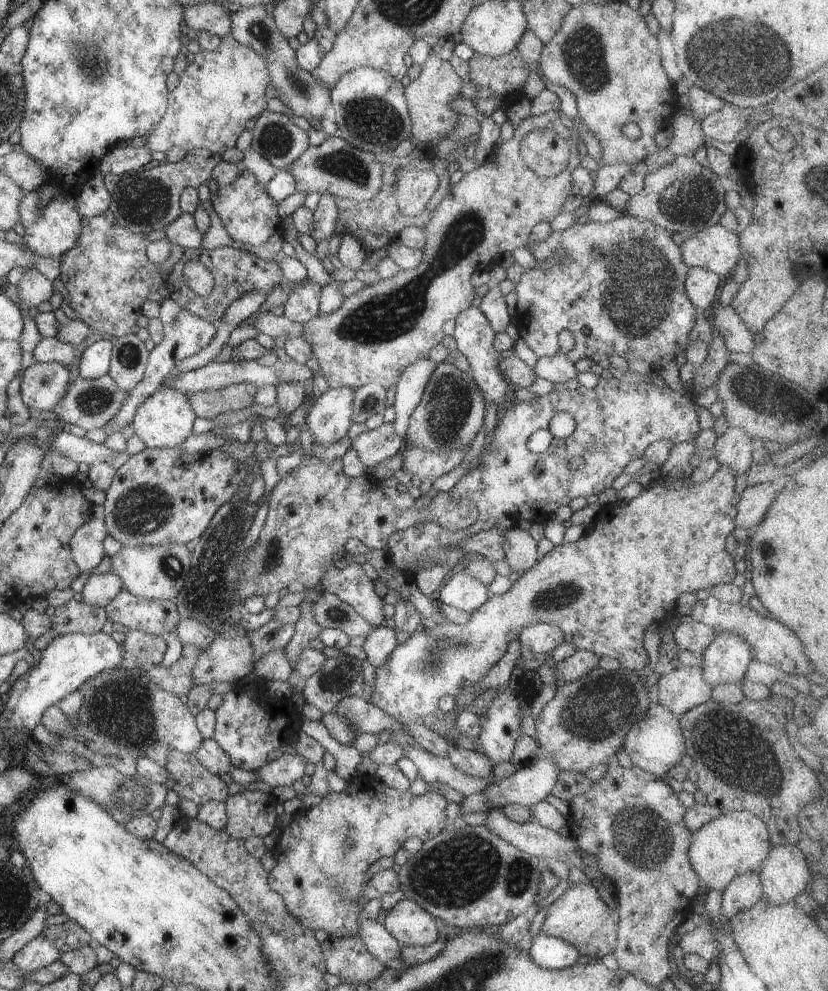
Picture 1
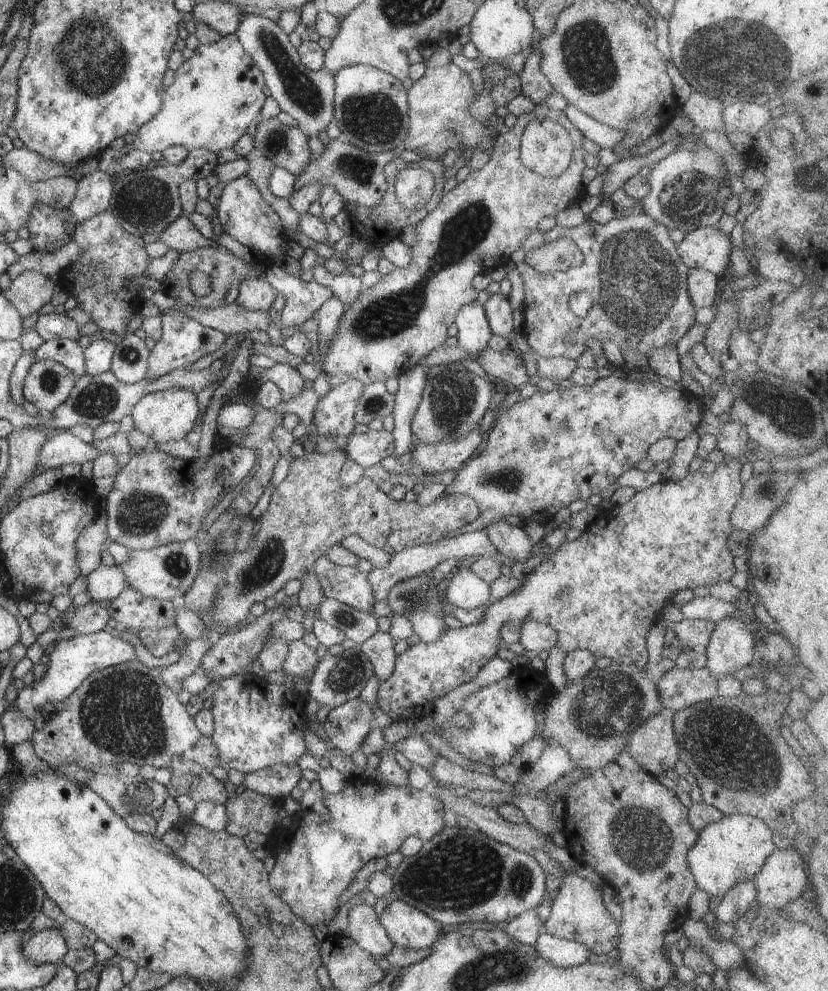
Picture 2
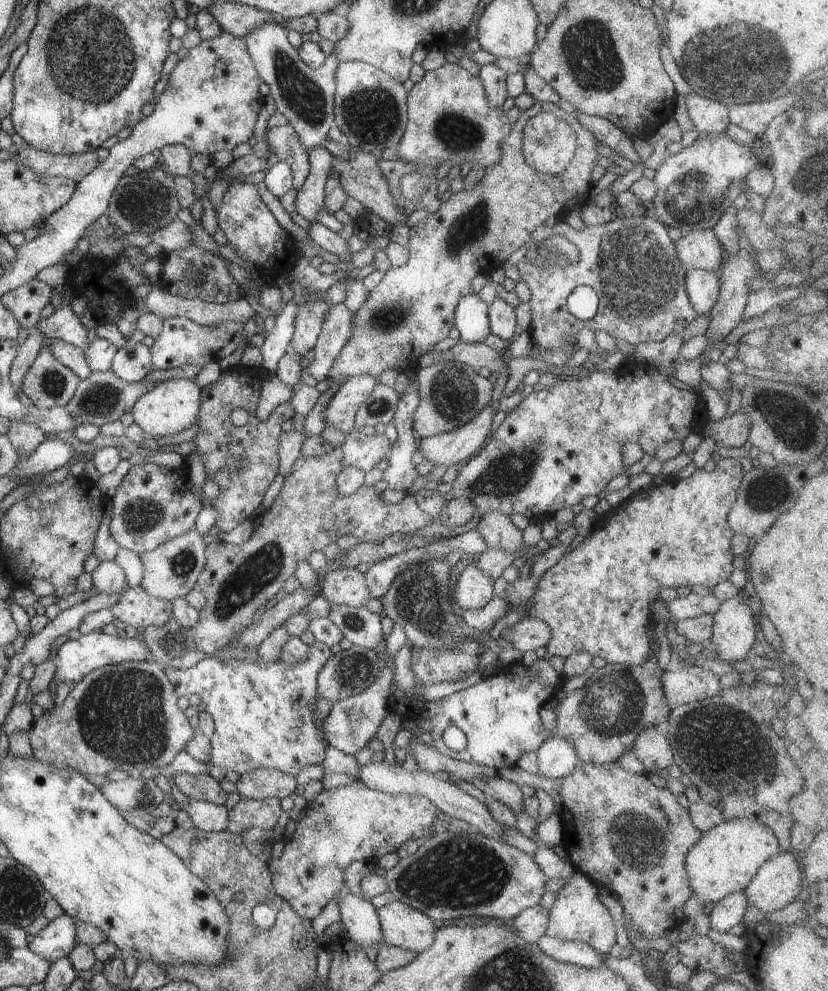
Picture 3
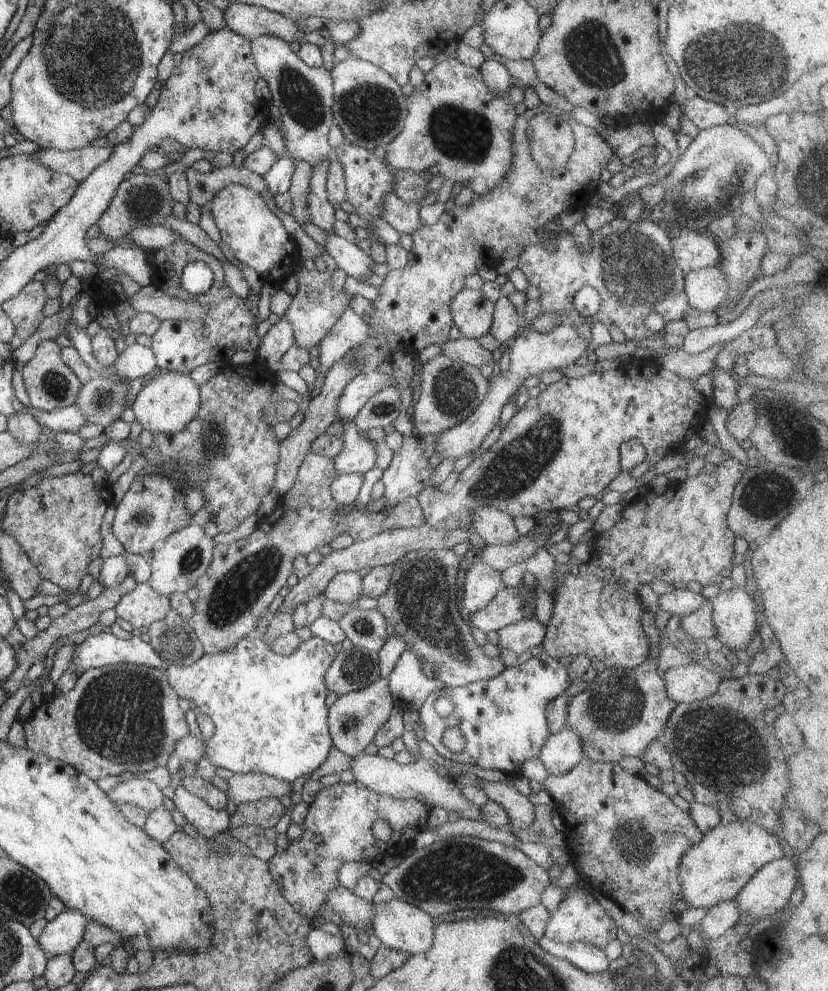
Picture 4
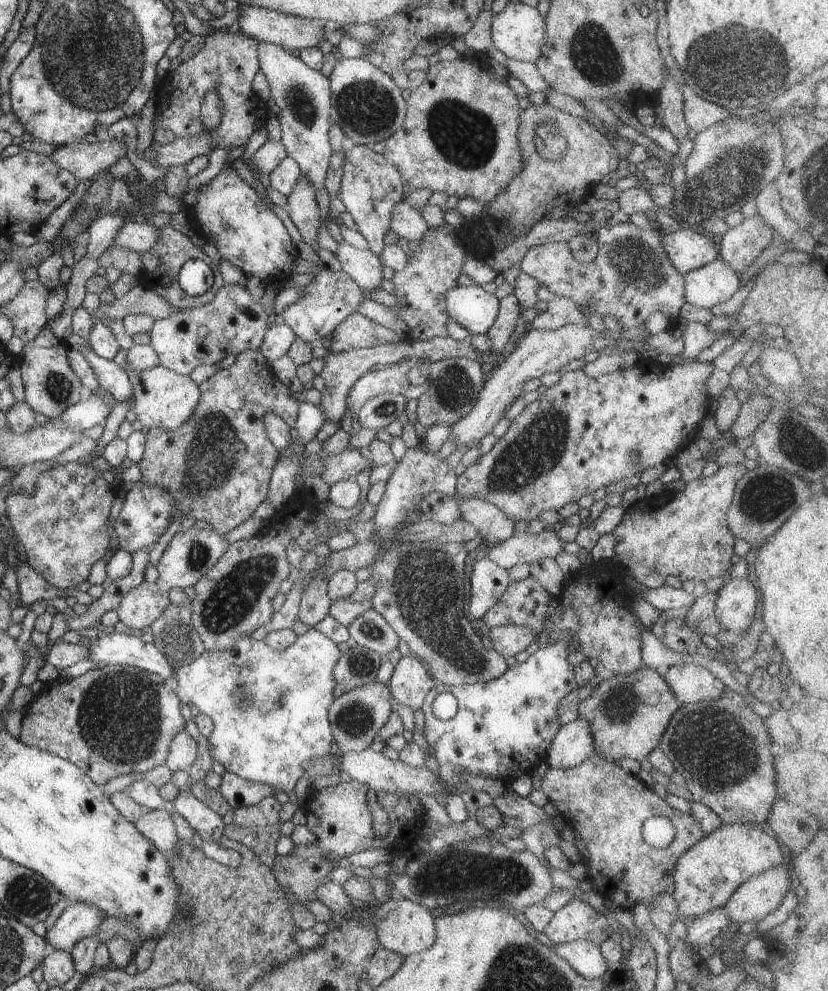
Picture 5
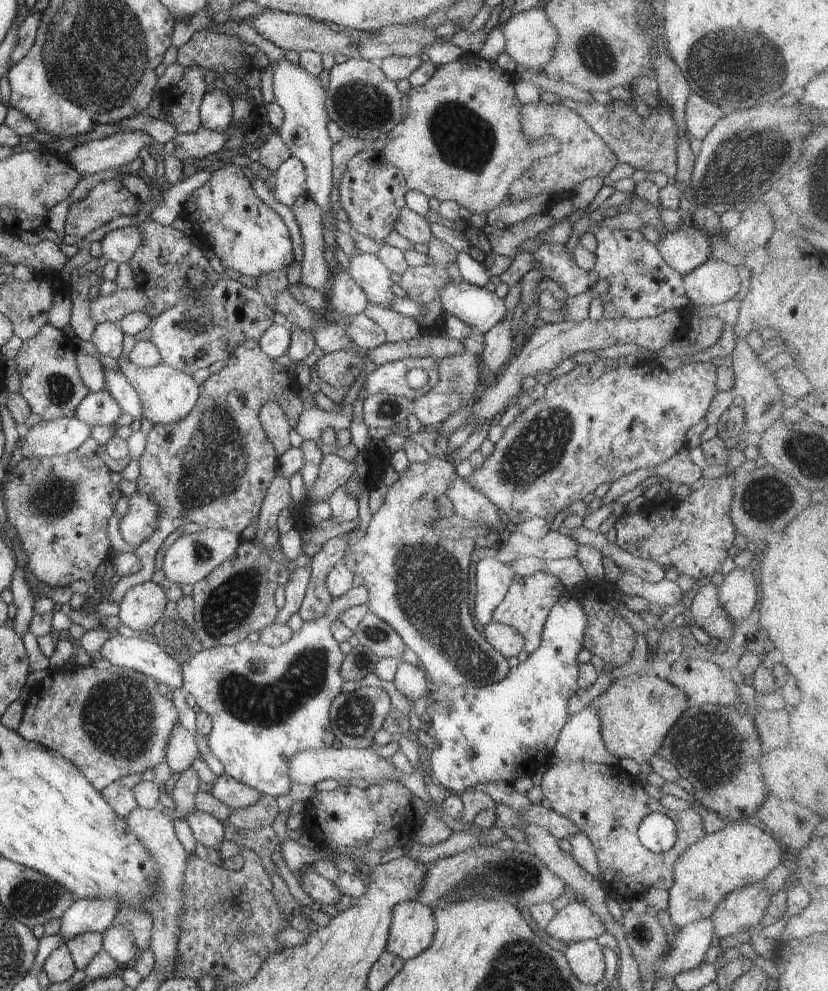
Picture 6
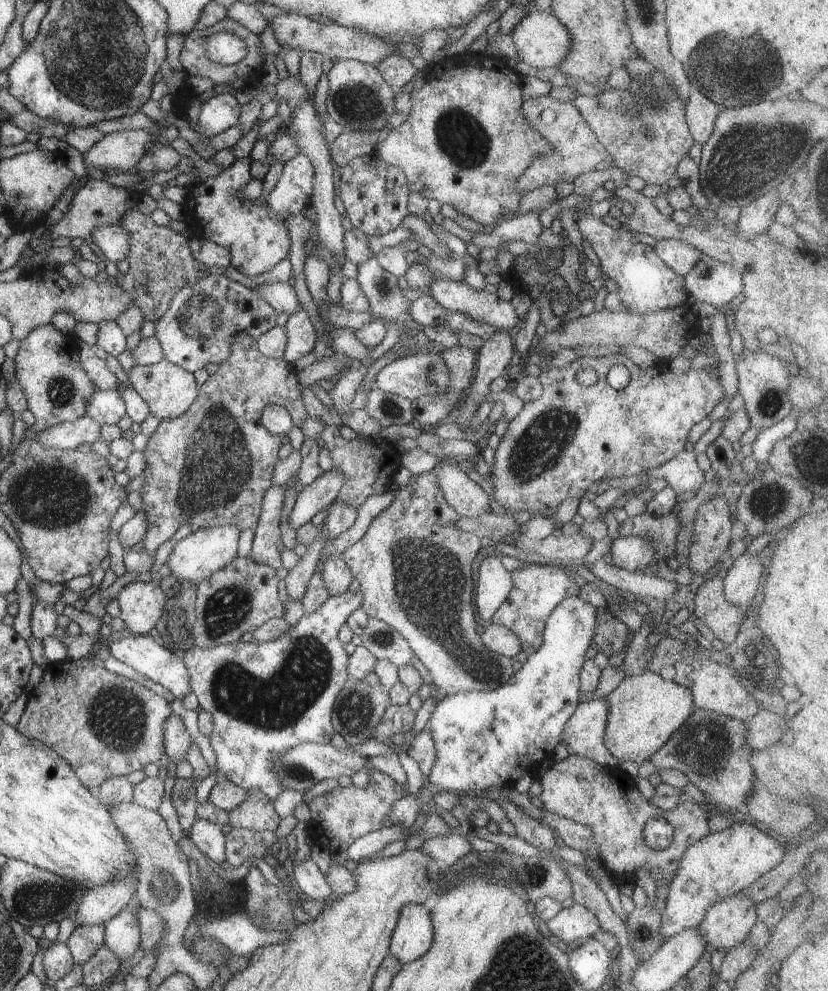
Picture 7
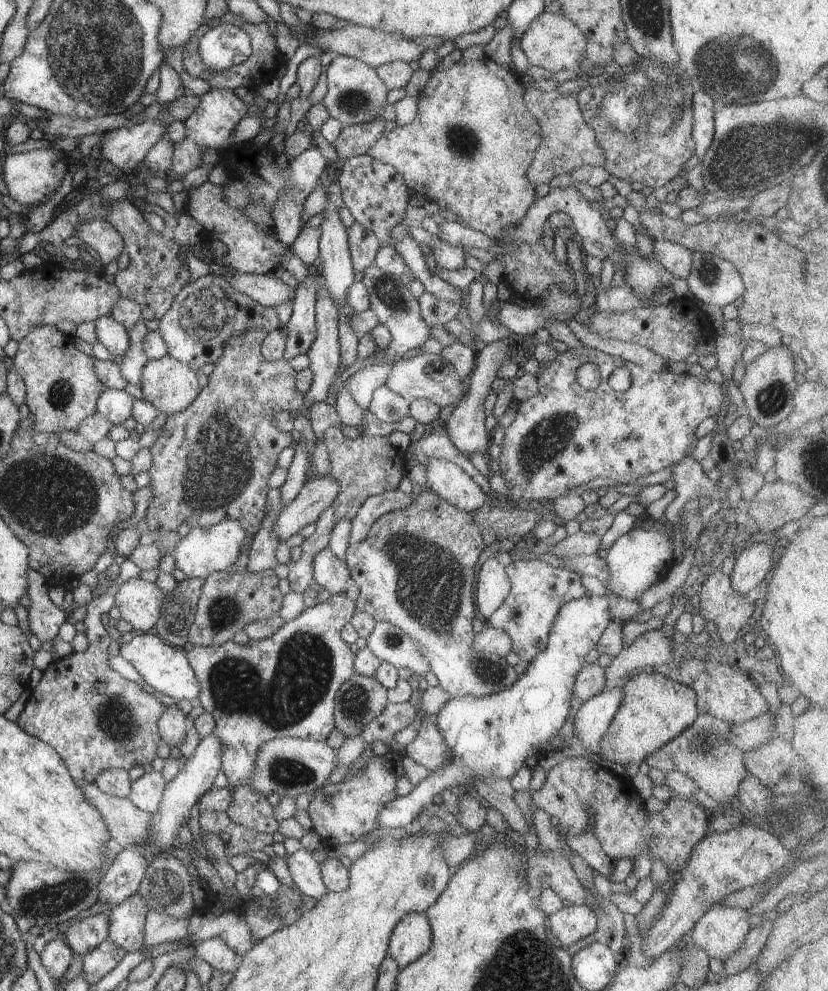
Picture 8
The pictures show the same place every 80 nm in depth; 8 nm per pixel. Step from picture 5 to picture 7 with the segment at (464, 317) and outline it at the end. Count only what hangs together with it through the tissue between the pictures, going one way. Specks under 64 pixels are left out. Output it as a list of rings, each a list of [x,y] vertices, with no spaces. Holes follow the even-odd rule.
[[[438,278],[431,284],[432,298],[441,304],[446,310],[451,313],[461,312],[467,317],[477,320],[479,324],[491,324],[498,329],[506,329],[514,327],[518,318],[516,316],[514,307],[510,301],[498,298],[496,293],[489,293],[484,290],[476,290],[468,285],[465,281],[451,281],[446,278]]]

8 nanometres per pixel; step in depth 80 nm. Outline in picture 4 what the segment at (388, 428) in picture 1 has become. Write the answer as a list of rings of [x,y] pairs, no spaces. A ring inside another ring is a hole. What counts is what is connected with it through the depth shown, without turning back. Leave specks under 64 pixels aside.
[[[344,423],[344,432],[340,436],[343,440],[343,447],[340,453],[335,456],[335,467],[337,476],[350,473],[365,474],[374,468],[377,459],[376,445],[370,439],[360,435],[359,428],[353,423]]]

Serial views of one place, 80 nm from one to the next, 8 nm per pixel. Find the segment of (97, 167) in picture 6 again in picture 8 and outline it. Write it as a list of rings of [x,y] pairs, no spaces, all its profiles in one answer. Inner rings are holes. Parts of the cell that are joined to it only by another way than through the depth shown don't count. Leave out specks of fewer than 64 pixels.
[[[159,114],[155,120],[147,118],[142,124],[133,127],[120,127],[102,134],[99,158],[114,164],[125,175],[136,175],[141,170],[141,164],[148,151],[162,138],[164,126]]]

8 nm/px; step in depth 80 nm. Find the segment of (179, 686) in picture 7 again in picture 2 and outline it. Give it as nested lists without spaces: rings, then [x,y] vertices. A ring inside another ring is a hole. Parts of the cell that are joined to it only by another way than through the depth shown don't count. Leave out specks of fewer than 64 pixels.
[[[99,631],[90,634],[78,634],[68,640],[61,640],[49,655],[48,672],[40,680],[29,679],[19,686],[18,696],[14,700],[13,710],[18,710],[22,716],[33,718],[34,714],[46,704],[56,704],[64,701],[90,674],[136,659],[135,648],[130,642],[125,642],[120,637],[114,638],[108,632]]]

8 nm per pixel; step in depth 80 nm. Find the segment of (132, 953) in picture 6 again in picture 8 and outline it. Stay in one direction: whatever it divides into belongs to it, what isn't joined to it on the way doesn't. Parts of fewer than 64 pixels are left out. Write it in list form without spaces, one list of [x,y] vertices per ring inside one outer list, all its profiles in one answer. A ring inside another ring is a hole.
[[[139,892],[124,899],[108,914],[107,940],[127,953],[141,950],[148,911],[148,905]]]

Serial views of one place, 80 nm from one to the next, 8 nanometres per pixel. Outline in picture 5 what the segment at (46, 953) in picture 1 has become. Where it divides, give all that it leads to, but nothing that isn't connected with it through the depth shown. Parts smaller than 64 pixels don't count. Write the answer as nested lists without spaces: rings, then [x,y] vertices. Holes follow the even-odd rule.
[[[76,901],[69,902],[46,931],[44,938],[49,950],[70,953],[79,940],[95,934],[104,917],[105,914],[95,906]]]

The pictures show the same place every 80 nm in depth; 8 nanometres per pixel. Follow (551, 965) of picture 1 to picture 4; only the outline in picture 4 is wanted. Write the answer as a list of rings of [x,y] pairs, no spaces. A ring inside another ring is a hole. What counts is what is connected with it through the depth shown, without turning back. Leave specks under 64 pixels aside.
[[[544,936],[537,943],[552,956],[567,960],[587,973],[604,972],[610,964],[604,950],[584,941],[561,943]]]

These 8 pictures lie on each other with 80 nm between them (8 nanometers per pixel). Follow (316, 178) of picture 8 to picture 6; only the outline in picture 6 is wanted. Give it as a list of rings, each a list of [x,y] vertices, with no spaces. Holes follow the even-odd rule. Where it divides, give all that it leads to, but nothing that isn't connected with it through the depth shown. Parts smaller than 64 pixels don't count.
[[[294,156],[288,157],[275,170],[274,196],[278,202],[290,208],[296,198],[307,192],[307,178],[304,165]]]

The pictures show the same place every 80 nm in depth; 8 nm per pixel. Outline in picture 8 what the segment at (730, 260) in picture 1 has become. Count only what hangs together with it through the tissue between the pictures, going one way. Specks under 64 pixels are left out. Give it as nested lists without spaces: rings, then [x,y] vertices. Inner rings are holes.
[[[655,241],[653,256],[675,278],[687,278],[693,265],[693,252],[681,244],[670,241]]]

